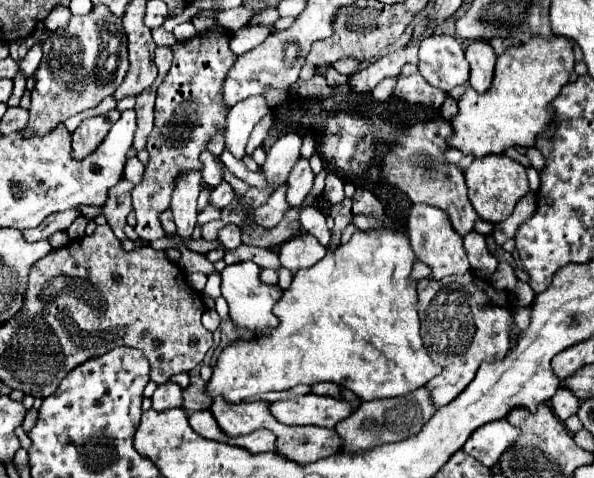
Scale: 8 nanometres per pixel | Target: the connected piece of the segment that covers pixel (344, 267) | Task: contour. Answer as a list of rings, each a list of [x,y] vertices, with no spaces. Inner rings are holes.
[[[356,232],[348,244],[340,244],[336,252],[326,254],[320,262],[316,262],[312,268],[300,270],[294,274],[292,286],[288,290],[284,290],[282,298],[278,300],[278,304],[274,306],[274,314],[280,316],[280,326],[274,328],[274,332],[270,332],[270,336],[262,336],[262,340],[250,340],[250,342],[234,342],[230,346],[224,348],[224,352],[218,358],[218,364],[212,372],[212,378],[208,382],[208,394],[214,396],[224,396],[228,402],[242,402],[248,396],[256,396],[256,394],[266,394],[272,390],[288,390],[296,384],[316,384],[316,382],[336,382],[336,384],[344,384],[346,388],[350,388],[360,400],[376,400],[376,398],[394,398],[394,396],[404,396],[406,392],[412,392],[414,388],[424,386],[428,380],[432,380],[434,376],[438,376],[440,366],[434,364],[424,346],[422,346],[422,338],[420,338],[420,320],[418,320],[418,308],[416,308],[416,282],[410,282],[410,270],[412,270],[412,262],[416,260],[416,254],[410,248],[410,240],[408,234],[404,232]]]

